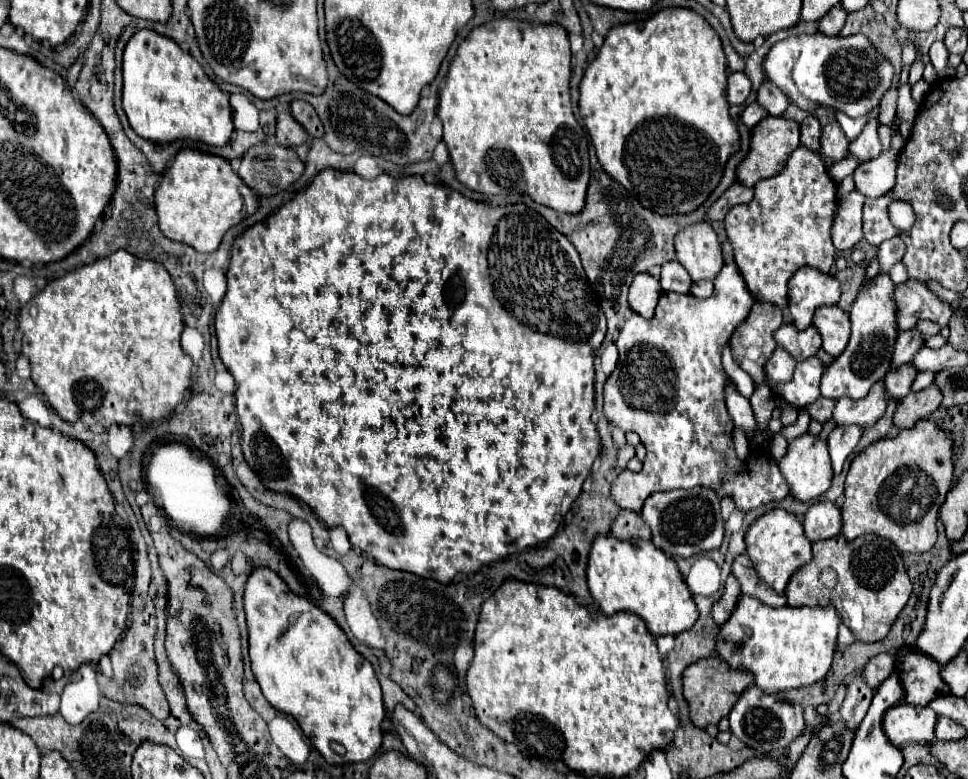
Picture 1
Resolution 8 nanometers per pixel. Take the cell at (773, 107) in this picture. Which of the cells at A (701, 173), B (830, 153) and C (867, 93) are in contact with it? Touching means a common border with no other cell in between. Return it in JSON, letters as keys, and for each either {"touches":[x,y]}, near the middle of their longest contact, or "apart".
{"A":"apart","B":"apart","C":{"touches":[780,88]}}

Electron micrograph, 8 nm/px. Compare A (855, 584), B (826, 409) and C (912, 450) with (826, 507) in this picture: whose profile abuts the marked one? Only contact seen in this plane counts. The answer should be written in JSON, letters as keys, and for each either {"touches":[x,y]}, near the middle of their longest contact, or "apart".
{"A":{"touches":[826,538]},"B":"apart","C":{"touches":[841,521]}}

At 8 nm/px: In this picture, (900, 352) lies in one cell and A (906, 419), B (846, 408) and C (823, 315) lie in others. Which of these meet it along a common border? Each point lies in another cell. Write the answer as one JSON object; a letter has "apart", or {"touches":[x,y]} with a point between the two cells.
{"A":"apart","B":"apart","C":"apart"}

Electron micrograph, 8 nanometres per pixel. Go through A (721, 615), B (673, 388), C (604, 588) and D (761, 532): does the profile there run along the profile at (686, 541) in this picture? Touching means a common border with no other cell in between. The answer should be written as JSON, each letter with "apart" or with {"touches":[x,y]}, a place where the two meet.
{"A":"apart","B":{"touches":[681,488]},"C":{"touches":[662,550]},"D":"apart"}

